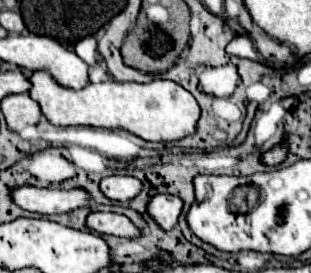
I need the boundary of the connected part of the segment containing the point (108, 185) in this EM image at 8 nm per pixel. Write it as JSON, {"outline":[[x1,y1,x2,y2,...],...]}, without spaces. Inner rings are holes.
{"outline":[[112,175,104,177,100,183,100,189,104,195,112,201,130,201,142,191,142,181,136,177,122,177,122,175]]}

